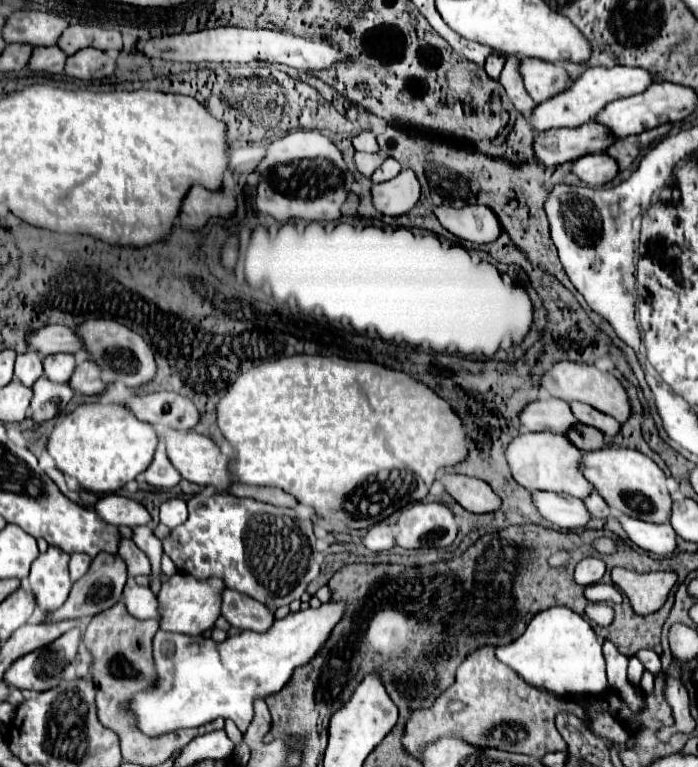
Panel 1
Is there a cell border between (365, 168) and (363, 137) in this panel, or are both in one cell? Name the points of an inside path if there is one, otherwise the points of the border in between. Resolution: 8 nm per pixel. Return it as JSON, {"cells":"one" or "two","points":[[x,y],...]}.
{"cells":"two","points":[[356,151],[368,154],[375,154],[379,151]]}

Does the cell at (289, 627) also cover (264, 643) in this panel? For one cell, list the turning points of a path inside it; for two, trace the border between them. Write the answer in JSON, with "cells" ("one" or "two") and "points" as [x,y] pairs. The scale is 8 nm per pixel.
{"cells":"one","points":[[283,644]]}

